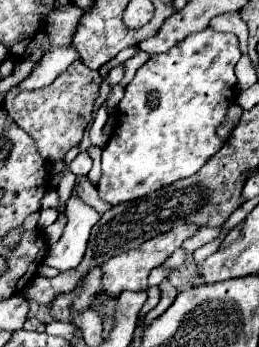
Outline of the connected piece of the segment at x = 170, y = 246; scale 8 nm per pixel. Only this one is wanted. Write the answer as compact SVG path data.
M176 226L174 230L160 234L148 242L144 242L144 246L138 246L136 250L128 250L128 254L118 254L116 258L110 258L104 266L102 266L102 288L100 292L106 294L108 298L118 298L124 290L148 290L148 274L152 268L162 266L166 262L166 258L178 250L182 246L182 242L186 238L190 238L192 234L196 234L198 226Z

